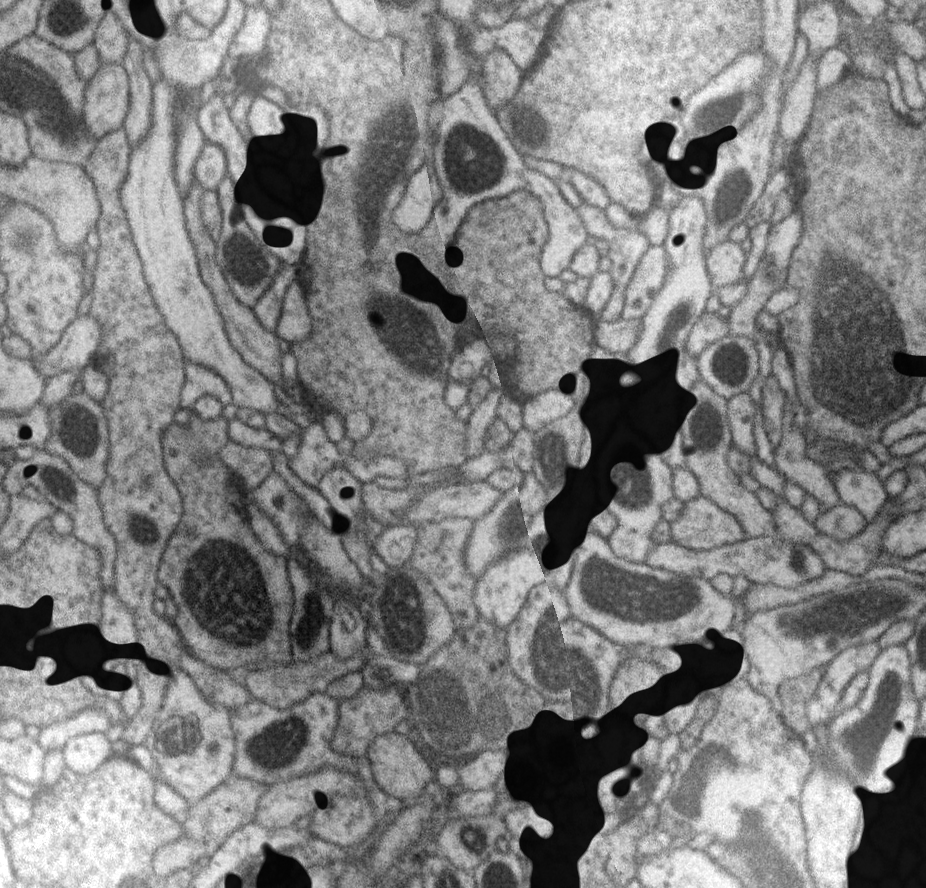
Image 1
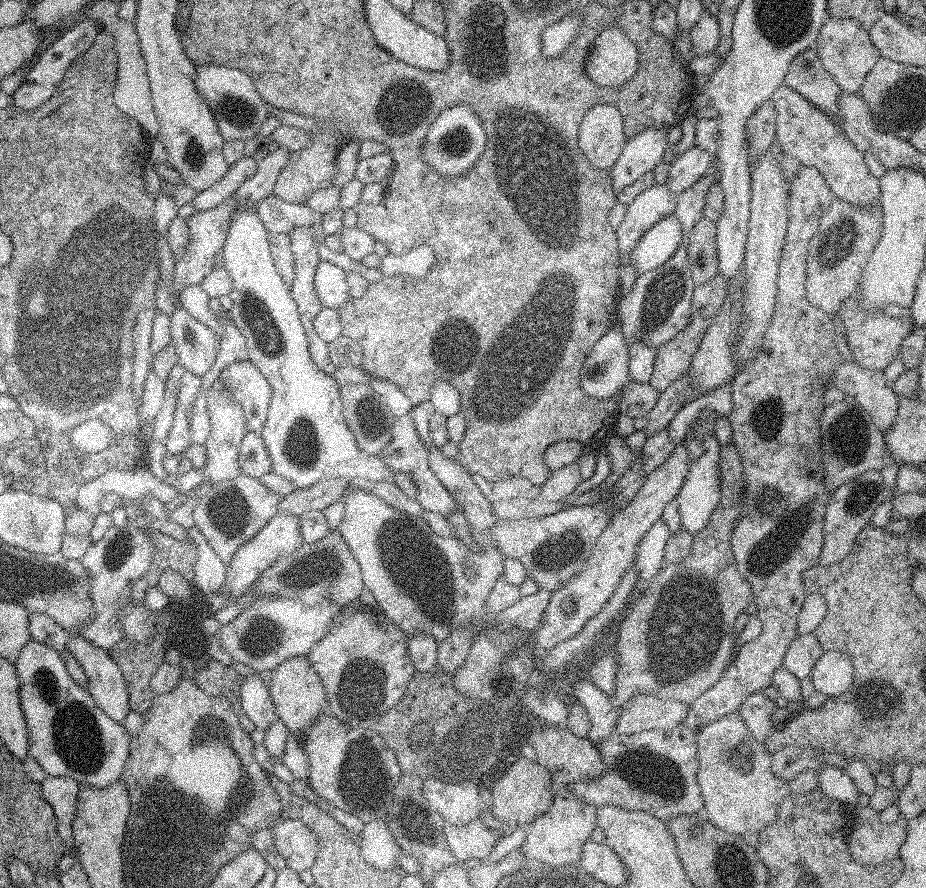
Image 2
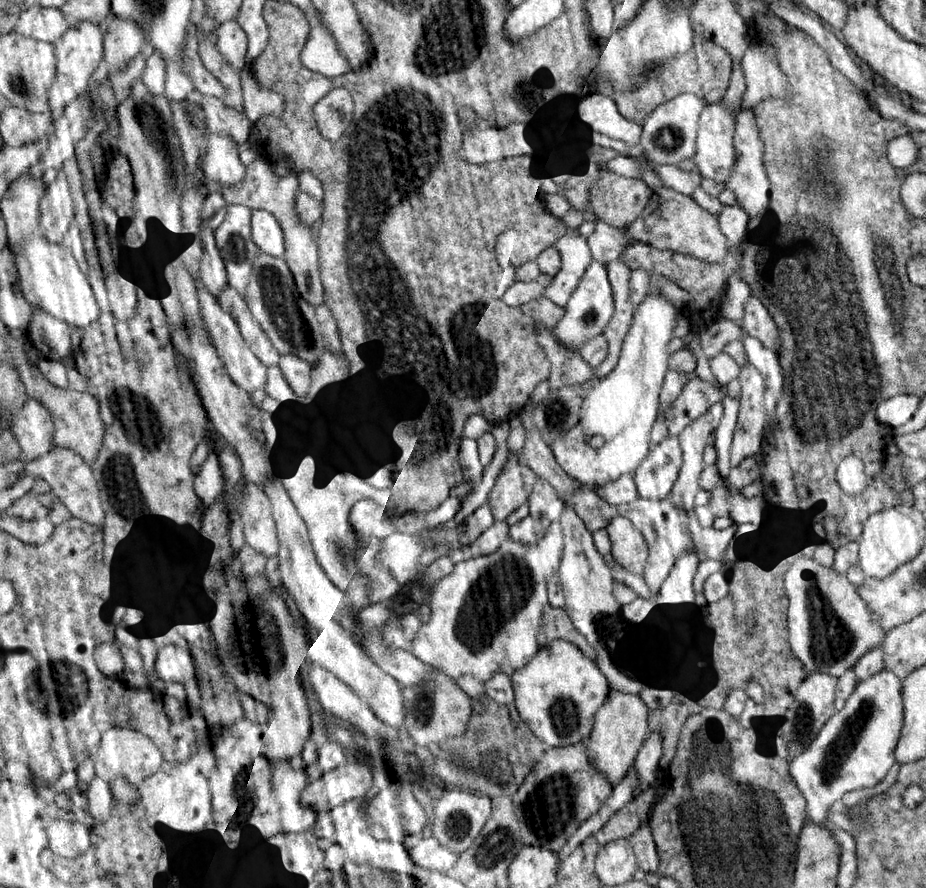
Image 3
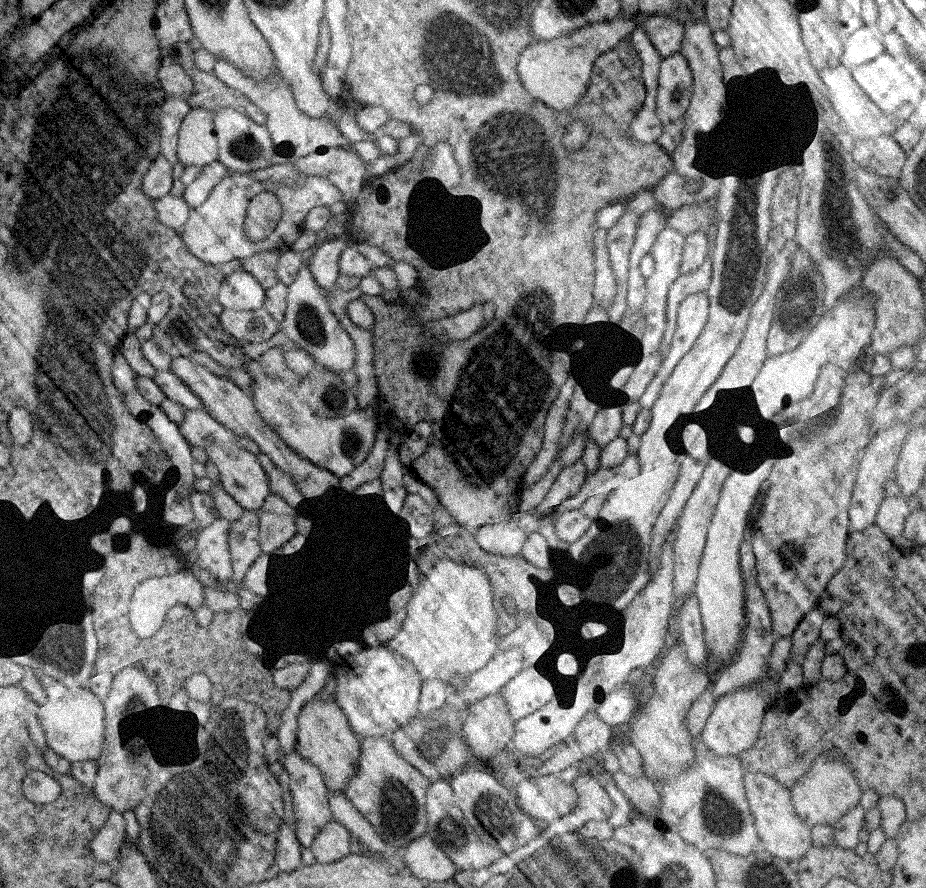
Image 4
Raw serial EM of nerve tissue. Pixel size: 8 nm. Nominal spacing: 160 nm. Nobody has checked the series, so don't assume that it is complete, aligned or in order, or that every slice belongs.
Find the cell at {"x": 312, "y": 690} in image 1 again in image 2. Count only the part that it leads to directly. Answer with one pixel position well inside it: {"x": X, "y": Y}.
{"x": 644, "y": 713}

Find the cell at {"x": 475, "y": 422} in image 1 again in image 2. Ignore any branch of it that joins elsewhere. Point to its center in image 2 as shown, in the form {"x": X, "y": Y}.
{"x": 428, "y": 584}

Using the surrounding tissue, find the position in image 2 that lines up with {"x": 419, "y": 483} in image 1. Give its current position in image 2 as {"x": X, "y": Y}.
{"x": 500, "y": 504}

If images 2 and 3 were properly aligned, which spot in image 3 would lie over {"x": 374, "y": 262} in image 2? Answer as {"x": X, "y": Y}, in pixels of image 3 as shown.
{"x": 545, "y": 275}

